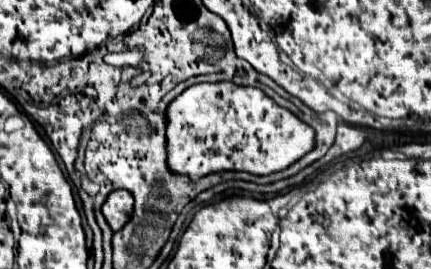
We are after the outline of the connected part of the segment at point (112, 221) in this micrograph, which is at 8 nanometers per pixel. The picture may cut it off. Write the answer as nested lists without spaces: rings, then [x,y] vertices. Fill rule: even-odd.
[[[112,191],[112,195],[108,195],[106,203],[102,205],[102,215],[114,233],[120,231],[124,223],[128,223],[132,215],[132,205],[134,199],[132,195],[128,195],[128,191]]]

